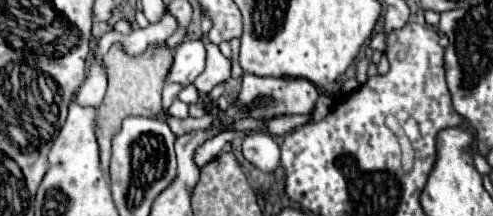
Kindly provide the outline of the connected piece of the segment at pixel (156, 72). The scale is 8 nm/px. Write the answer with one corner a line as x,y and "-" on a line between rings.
113,44
109,48
109,52
103,56
103,64
107,68
107,78
109,78
109,88
107,94
97,110
97,142
101,148
101,168
105,172
105,176
109,174
109,158
111,158
111,140
113,136
121,130
121,122
127,116
147,116
147,118
159,118
165,120
169,124
169,128
173,130
173,134
181,136
187,134
191,130
205,130
213,124
213,116
203,116
203,118
173,118
167,112
163,112
161,108
161,90
165,84
165,78
171,70
173,64
173,52
163,48
163,46
151,46
145,54
133,58
127,56
123,52
123,48
119,44

